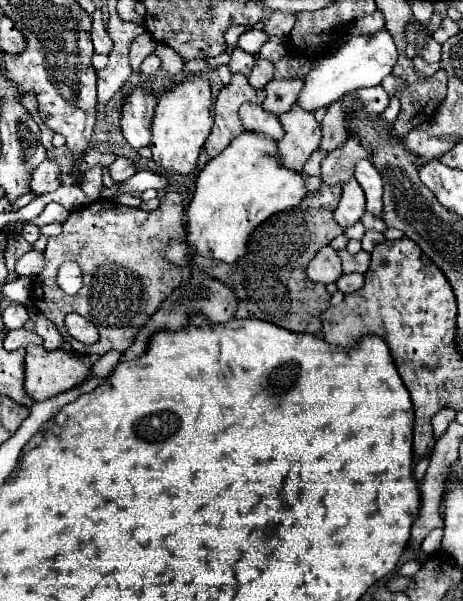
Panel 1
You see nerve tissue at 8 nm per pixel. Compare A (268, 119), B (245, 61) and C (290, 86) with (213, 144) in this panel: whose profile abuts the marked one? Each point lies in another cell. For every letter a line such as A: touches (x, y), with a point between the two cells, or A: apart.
A: touches (240, 107)
B: touches (241, 74)
C: touches (265, 95)

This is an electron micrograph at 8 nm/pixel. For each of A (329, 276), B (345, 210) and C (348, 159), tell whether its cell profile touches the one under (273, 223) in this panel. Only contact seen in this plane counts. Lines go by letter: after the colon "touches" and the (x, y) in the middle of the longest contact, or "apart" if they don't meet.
A: touches (309, 263)
B: touches (335, 210)
C: touches (332, 185)

